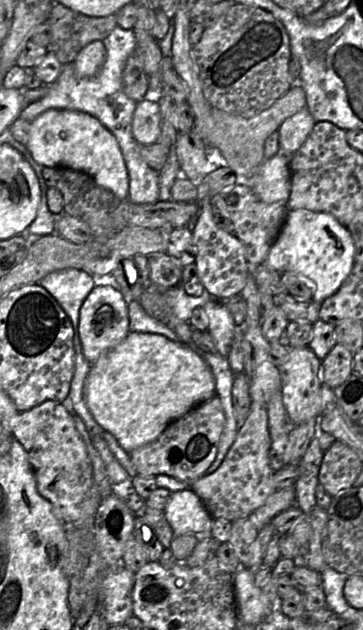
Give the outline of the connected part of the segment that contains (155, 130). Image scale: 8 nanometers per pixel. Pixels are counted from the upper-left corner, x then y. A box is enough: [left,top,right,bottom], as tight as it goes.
[132,98,161,144]

